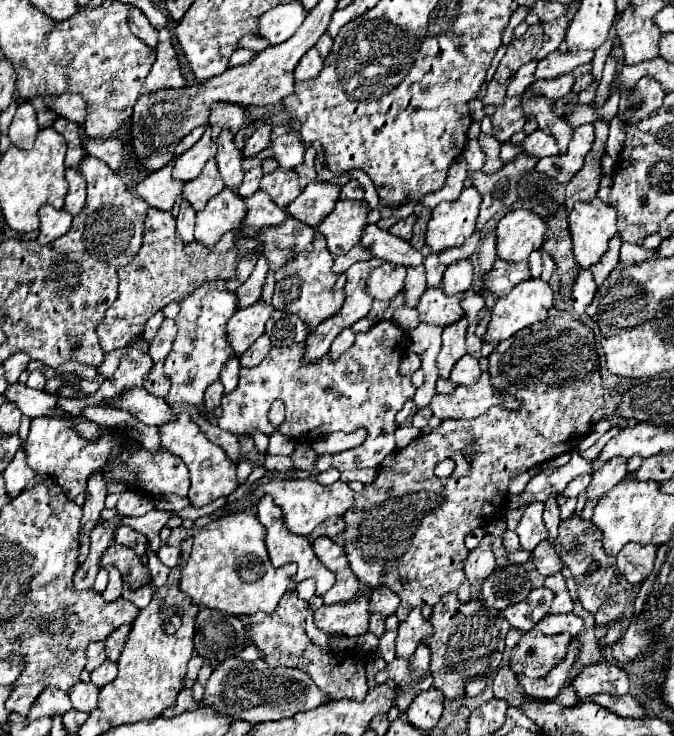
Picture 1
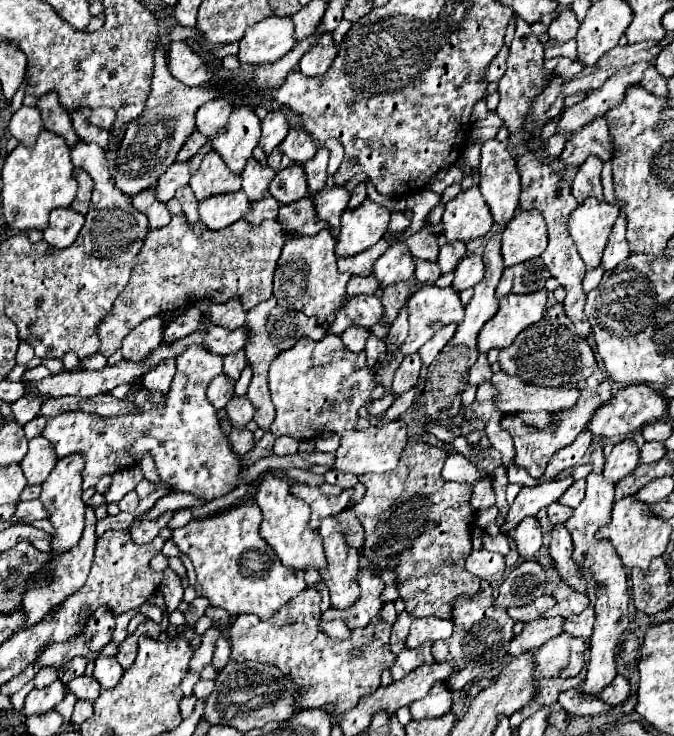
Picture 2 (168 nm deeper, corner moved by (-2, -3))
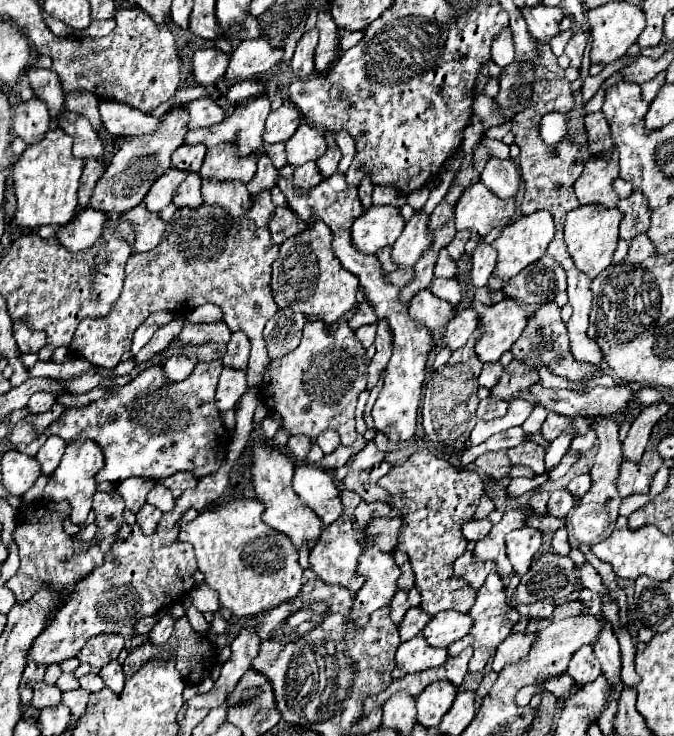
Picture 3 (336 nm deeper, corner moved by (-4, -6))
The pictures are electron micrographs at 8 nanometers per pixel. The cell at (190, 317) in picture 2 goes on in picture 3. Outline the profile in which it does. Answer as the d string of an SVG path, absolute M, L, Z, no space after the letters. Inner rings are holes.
M206 303L194 309L192 313L188 313L186 319L190 323L214 323L214 321L222 321L222 311L218 311L218 307L214 307L212 303Z

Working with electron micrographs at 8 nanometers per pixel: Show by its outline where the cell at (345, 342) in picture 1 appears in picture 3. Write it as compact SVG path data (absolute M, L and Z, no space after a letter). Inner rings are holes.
M364 325L364 327L356 329L354 333L356 333L358 341L362 343L362 347L368 349L374 343L374 337L376 337L376 325Z

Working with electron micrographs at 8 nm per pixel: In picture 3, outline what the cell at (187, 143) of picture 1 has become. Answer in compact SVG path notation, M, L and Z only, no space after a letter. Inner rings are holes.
M198 143L198 145L182 145L172 155L172 167L184 169L184 171L200 171L204 155L206 155L206 147L202 143Z

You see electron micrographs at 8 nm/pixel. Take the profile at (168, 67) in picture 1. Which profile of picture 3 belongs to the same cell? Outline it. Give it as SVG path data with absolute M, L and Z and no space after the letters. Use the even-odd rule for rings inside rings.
M198 49L192 55L192 77L198 85L216 83L228 67L228 55L218 49Z

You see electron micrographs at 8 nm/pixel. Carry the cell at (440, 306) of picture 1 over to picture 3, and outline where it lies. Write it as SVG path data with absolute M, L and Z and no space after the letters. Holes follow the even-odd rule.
M428 289L414 295L414 299L410 301L408 313L416 323L424 325L430 333L442 331L446 327L446 323L450 319L454 319L454 315L456 315L456 311L450 303L438 299Z

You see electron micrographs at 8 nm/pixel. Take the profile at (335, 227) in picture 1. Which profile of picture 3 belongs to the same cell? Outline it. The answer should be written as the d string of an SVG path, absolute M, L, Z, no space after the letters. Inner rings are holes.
M370 207L352 223L352 245L362 253L376 253L392 245L402 233L398 207Z

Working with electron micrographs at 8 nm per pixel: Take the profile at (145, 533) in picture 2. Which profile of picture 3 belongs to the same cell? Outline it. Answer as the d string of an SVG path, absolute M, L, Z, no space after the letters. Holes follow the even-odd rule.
M146 503L146 505L136 513L136 523L140 525L140 529L142 529L144 535L152 535L152 533L156 531L162 515L164 515L164 513L162 513L160 509L156 509L154 505L148 505L148 503Z

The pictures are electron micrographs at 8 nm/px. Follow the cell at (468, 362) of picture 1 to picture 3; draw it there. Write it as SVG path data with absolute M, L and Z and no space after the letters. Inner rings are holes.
M484 363L482 373L478 377L478 383L480 383L480 387L492 389L498 383L500 375L502 375L502 365L500 363Z

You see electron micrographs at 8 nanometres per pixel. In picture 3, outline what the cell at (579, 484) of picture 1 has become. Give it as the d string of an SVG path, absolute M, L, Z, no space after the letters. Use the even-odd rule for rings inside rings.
M566 489L554 491L554 493L550 495L550 501L548 501L548 513L554 515L554 517L566 517L568 511L578 505L578 499L580 499L580 497L572 495L572 493L566 491Z

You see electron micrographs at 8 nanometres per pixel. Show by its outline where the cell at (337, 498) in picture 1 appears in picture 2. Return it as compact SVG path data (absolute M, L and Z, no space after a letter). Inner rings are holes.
M294 484L294 488L290 492L296 498L310 504L310 508L312 508L310 528L314 528L314 530L320 526L322 518L328 518L328 516L334 516L334 514L342 512L348 506L350 496L352 496L352 490L350 492L346 490L344 494L338 494L338 496L326 496L318 488L312 488L308 484Z

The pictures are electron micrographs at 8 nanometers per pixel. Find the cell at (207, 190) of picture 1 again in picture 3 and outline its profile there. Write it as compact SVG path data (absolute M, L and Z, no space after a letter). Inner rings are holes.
M218 145L206 151L206 159L200 169L202 181L242 181L248 183L256 171L256 155L250 159L238 159L232 145Z

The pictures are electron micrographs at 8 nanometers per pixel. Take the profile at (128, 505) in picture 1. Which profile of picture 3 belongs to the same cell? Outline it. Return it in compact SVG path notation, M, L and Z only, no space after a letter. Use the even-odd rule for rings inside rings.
M130 477L118 485L118 491L126 503L126 509L132 513L138 513L142 505L146 503L146 493L154 487L156 483L152 479L142 479L142 477Z

